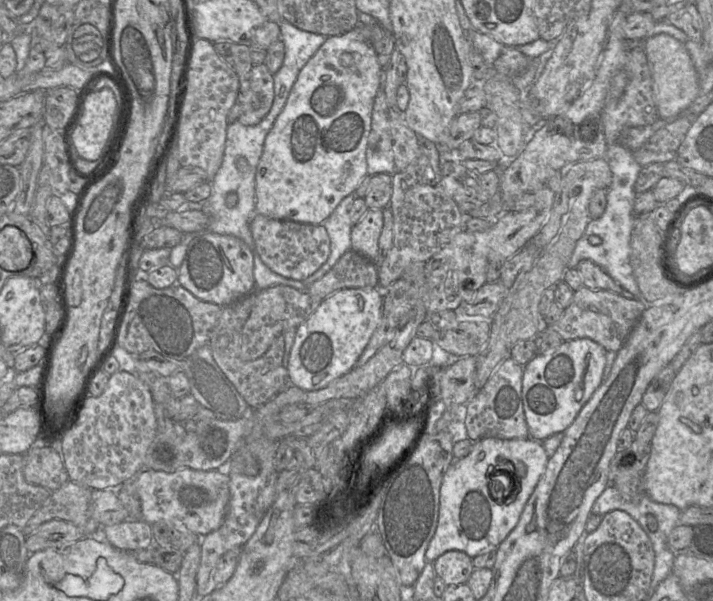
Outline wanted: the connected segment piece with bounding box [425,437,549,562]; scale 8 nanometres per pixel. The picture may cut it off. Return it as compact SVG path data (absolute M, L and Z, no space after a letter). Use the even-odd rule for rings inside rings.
M487 437L473 442L470 453L464 458L456 459L443 477L440 488L437 527L425 552L425 558L433 562L449 550L462 551L472 559L485 551L497 551L498 546L516 527L527 501L546 470L548 459L542 442L530 437L509 440ZM504 462L514 464L514 471L518 476L518 482L515 480L515 486L513 486L509 495L506 495L503 489L493 482L493 476L500 472L500 466Z

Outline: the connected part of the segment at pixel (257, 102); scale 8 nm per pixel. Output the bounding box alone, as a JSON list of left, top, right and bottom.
[238,64,274,126]

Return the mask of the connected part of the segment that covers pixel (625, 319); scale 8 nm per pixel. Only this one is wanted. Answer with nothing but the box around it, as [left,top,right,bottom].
[545,285,645,352]

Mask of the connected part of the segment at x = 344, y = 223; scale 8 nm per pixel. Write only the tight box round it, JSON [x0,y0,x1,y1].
[303,193,357,288]

